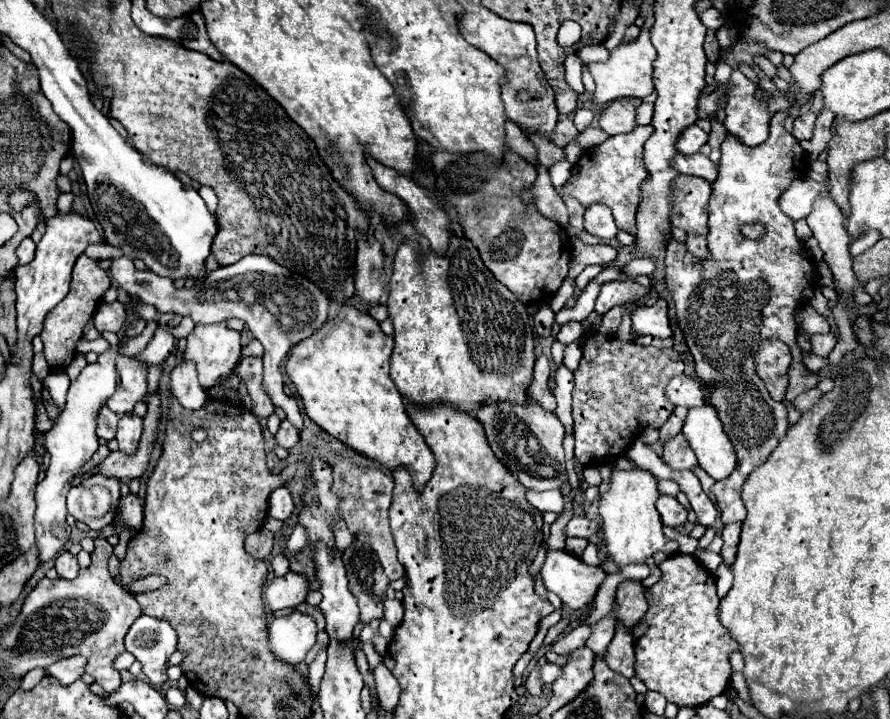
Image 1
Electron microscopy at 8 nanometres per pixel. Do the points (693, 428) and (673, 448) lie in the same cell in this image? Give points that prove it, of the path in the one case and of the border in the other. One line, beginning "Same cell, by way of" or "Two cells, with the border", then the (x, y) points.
Two cells, with the border (681, 432), (688, 438), (690, 447), (692, 448), (692, 451), (694, 451), (694, 455), (696, 455), (696, 459), (698, 460), (698, 466)

